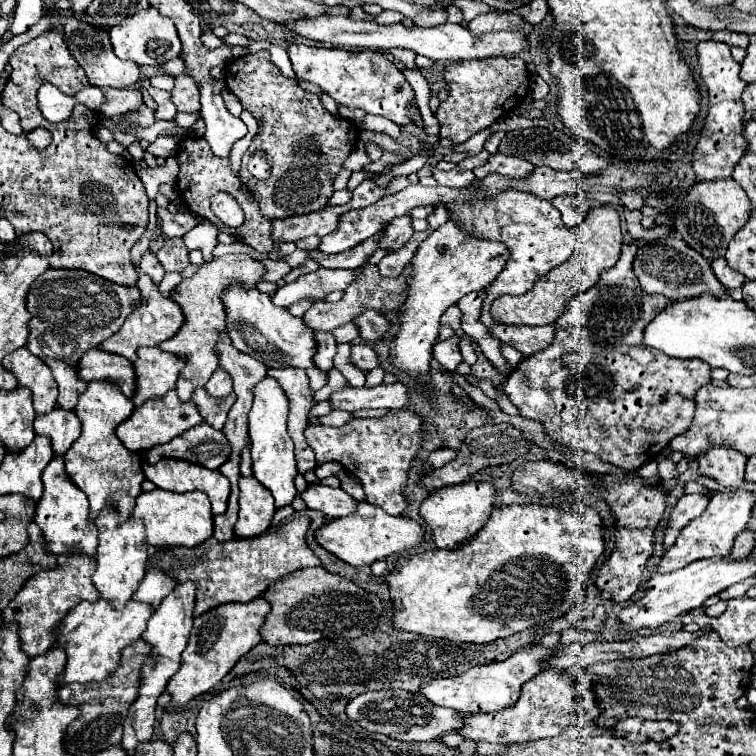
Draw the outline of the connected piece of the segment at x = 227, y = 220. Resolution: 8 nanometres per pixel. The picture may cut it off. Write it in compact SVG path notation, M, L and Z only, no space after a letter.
M227 194L213 196L211 198L211 210L229 228L239 228L239 224L243 224L243 210L241 210L241 206Z

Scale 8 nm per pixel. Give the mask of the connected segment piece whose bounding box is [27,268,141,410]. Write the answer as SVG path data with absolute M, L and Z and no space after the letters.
M47 270L35 280L35 284L31 284L27 292L27 310L31 312L27 324L27 348L51 368L53 380L59 388L59 408L73 410L79 394L87 388L87 384L75 376L75 360L79 360L85 350L95 348L105 338L113 336L133 312L129 306L131 300L139 300L139 296L139 288L123 288L87 270Z

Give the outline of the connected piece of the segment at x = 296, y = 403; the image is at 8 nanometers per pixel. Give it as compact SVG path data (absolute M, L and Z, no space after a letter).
M287 366L287 368L279 368L279 370L275 370L275 368L269 368L267 370L267 376L271 376L273 380L277 380L279 384L281 384L281 388L287 392L287 396L289 396L289 416L291 416L291 424L293 424L293 418L295 416L299 416L297 418L297 422L299 424L307 424L307 422L303 422L305 420L305 414L309 412L309 408L311 408L311 404L315 404L313 402L313 392L309 390L309 386L307 386L307 376L305 376L305 370L301 370L301 368L291 368L291 366Z

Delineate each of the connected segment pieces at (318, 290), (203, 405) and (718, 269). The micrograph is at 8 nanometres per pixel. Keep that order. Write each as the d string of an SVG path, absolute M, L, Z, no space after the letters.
M319 268L317 272L303 274L295 282L277 288L277 292L273 296L273 304L281 306L281 308L289 308L291 304L295 304L299 300L321 302L321 300L325 300L327 294L331 294L335 290L345 290L347 284L351 284L351 280L355 280L355 272L359 272L359 270Z
M197 388L197 390L193 392L193 396L191 396L191 402L199 408L201 418L203 418L209 426L213 426L215 430L223 430L225 420L227 420L227 412L229 412L229 408L235 404L235 394L227 396L227 400L217 402L217 400L211 400L211 396L207 396L205 388Z
M713 260L711 268L713 268L717 280L719 280L725 288L729 288L729 290L737 290L737 288L741 288L743 282L745 282L743 276L739 276L739 272L735 272L725 260Z

